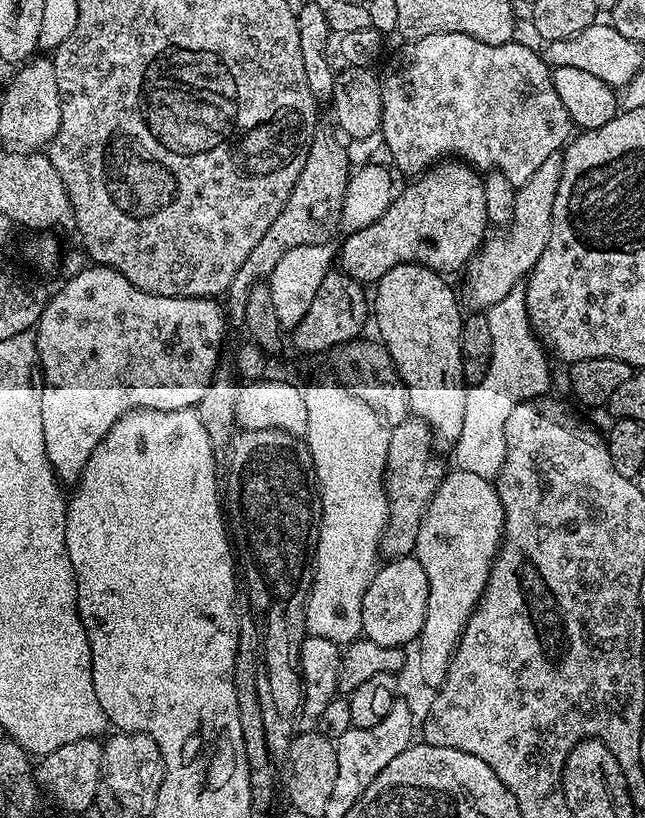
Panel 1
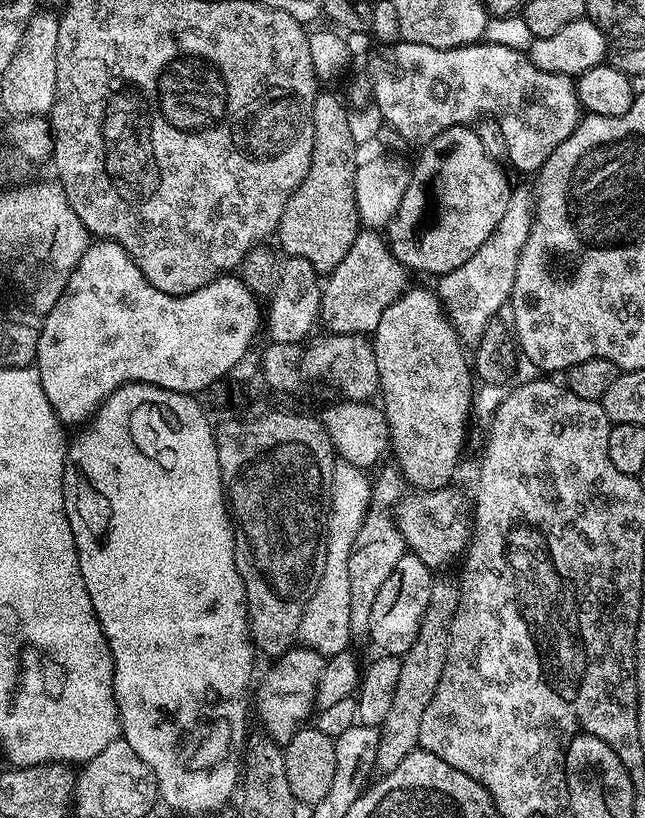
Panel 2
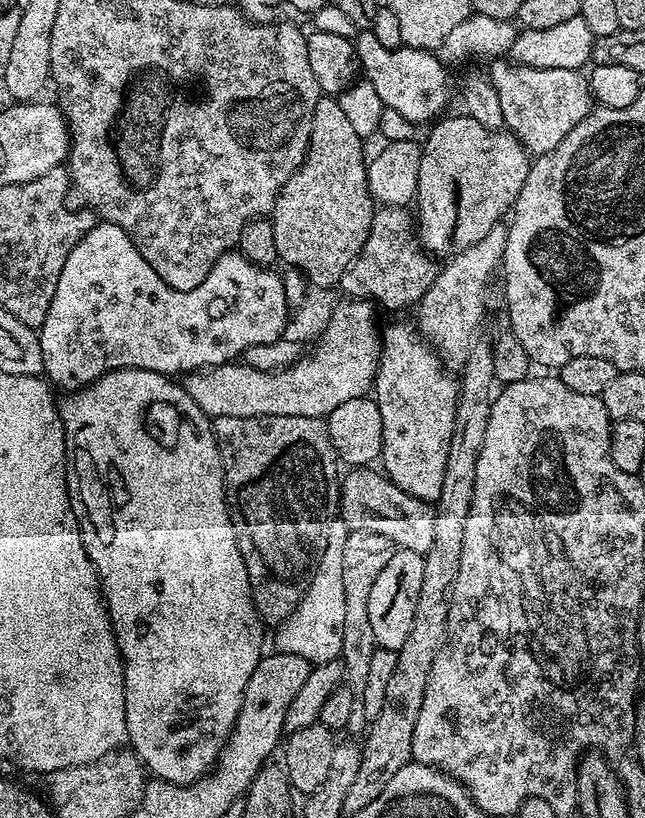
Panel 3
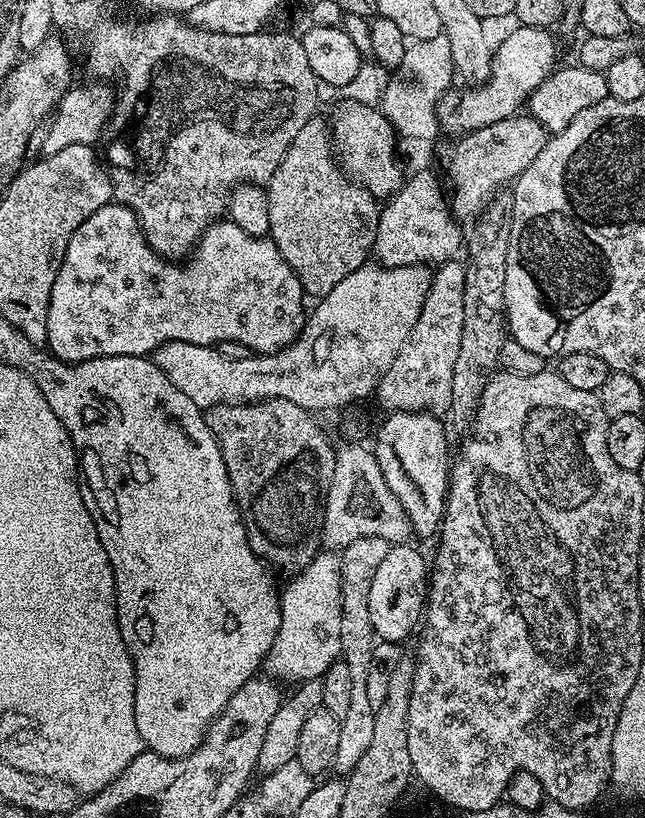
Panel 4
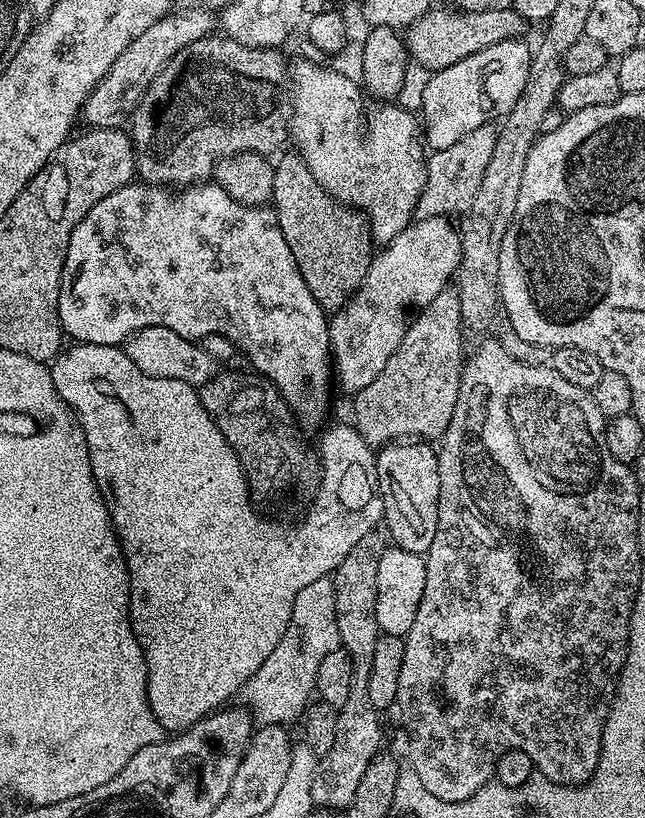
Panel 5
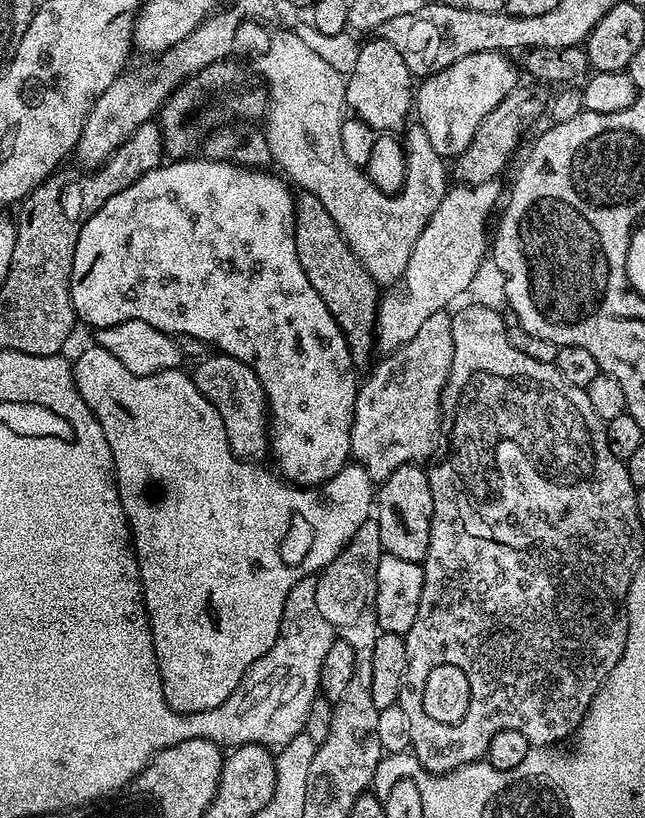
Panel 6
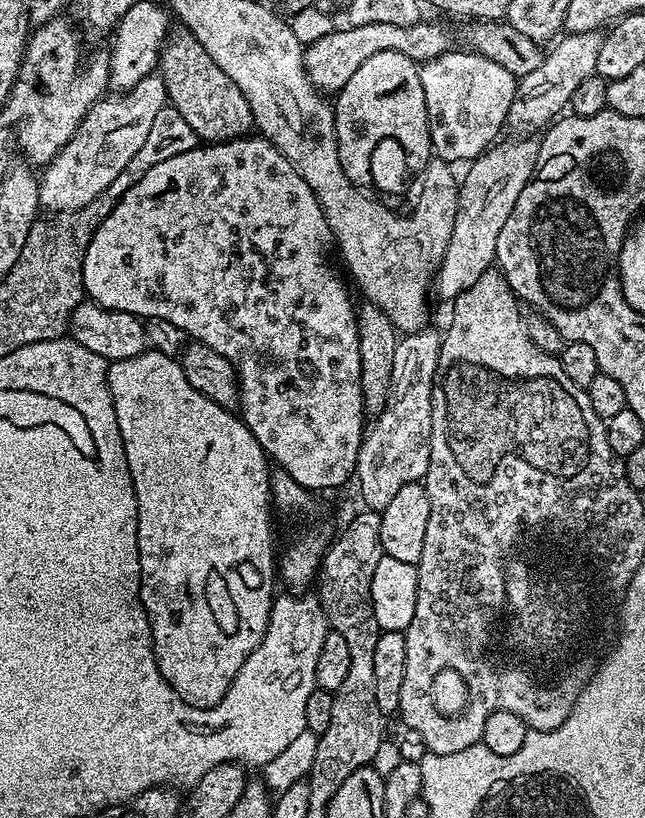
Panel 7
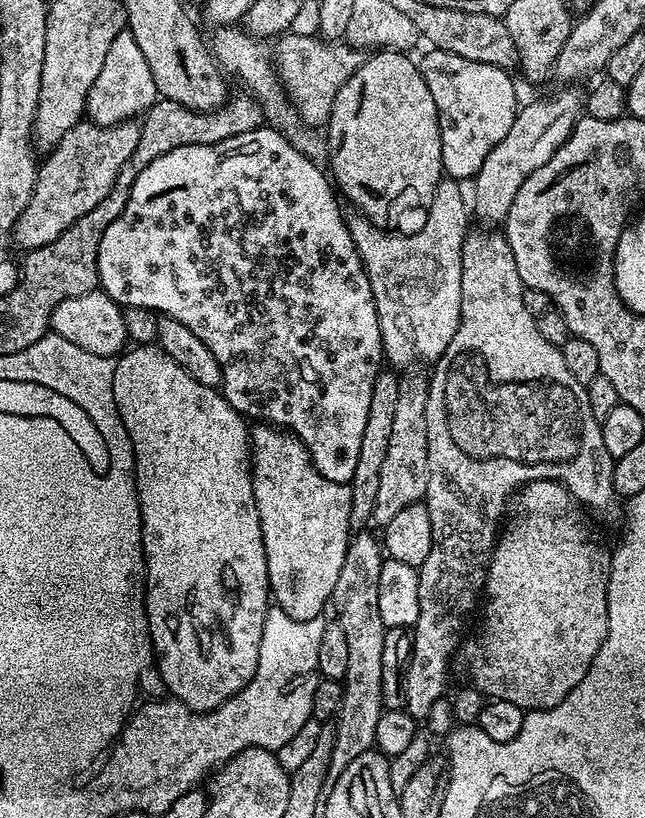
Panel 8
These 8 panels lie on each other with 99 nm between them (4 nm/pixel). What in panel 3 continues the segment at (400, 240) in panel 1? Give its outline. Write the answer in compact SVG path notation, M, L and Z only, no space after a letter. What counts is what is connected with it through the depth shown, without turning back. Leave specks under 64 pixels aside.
M465 114L446 117L441 117L432 126L426 142L423 141L414 199L417 241L426 252L438 258L451 258L480 242L515 205L531 168L529 155L511 132L489 131Z

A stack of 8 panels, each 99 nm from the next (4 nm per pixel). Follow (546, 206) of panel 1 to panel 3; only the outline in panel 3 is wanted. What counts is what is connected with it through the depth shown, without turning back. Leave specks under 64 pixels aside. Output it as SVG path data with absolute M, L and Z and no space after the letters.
M499 222L476 245L451 257L448 264L437 271L430 290L420 299L418 311L414 317L420 335L440 353L444 367L449 370L463 369L472 345L477 343L476 331L484 320L484 296L492 275L497 275L504 262L504 251L508 238L508 224Z

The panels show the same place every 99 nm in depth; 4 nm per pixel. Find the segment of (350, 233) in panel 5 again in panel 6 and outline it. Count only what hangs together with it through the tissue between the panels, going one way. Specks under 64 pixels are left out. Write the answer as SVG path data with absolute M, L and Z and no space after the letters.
M305 191L296 196L296 249L298 262L302 262L310 286L318 290L346 338L352 363L360 370L371 369L374 364L372 351L375 353L378 348L381 289L338 230L334 218L326 212L326 206L322 206L314 194Z

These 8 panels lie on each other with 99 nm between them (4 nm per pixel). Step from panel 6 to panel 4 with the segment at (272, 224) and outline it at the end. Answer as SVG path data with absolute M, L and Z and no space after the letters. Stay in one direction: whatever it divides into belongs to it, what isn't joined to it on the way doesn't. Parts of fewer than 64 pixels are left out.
M113 202L102 206L102 210L94 210L94 214L90 214L90 218L86 218L86 222L82 222L82 226L78 226L78 230L74 230L74 234L70 238L64 261L58 270L58 278L54 282L54 290L50 290L46 348L56 359L64 360L68 364L77 364L99 356L151 357L152 353L156 351L156 347L168 340L194 342L209 346L218 346L224 340L229 340L230 342L242 342L243 346L250 349L253 354L271 354L277 351L278 346L290 345L300 335L306 319L304 300L306 301L306 293L300 284L300 279L294 274L294 270L290 270L286 258L282 258L282 254L278 254L278 246L274 246L271 238L246 234L246 230L242 230L242 226L238 226L233 220L221 218L204 231L200 243L196 245L190 259L181 266L179 263L169 262L157 254L146 242L144 231L140 229L139 218L126 205Z

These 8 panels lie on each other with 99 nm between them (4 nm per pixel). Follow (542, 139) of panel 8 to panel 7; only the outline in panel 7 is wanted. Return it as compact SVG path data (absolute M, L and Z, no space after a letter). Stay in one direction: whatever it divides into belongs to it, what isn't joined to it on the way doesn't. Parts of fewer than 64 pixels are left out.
M512 139L516 140L509 144L497 143L477 160L471 161L467 165L468 173L462 176L450 246L434 277L435 295L437 292L445 302L451 302L470 290L470 286L474 286L474 282L478 282L478 278L493 267L498 234L502 234L502 226L506 226L506 218L510 218L510 210L514 210L518 194L522 194L538 167L540 140Z

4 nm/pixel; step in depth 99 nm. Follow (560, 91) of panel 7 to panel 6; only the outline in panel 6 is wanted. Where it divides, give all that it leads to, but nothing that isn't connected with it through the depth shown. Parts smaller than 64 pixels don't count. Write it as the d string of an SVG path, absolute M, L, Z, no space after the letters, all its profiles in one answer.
M517 86L512 89L512 93L498 105L494 110L490 110L490 114L486 116L482 122L482 126L478 128L474 134L474 138L470 142L470 146L466 146L466 150L455 157L456 172L454 168L454 176L456 176L461 185L467 186L470 184L481 184L486 180L495 180L501 174L500 171L508 164L508 159L512 156L512 151L520 144L520 139L524 136L524 127L539 114L540 108L535 104L536 96L528 88Z

